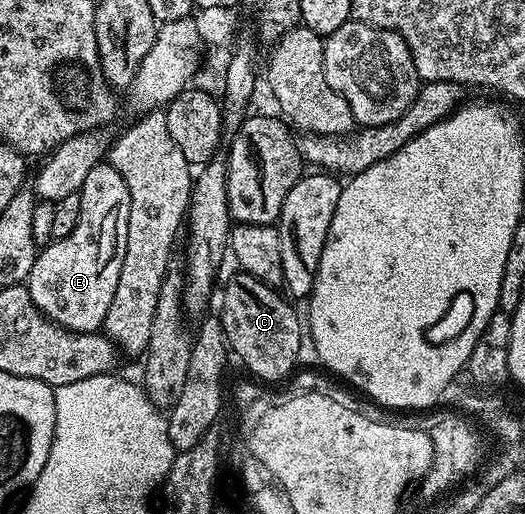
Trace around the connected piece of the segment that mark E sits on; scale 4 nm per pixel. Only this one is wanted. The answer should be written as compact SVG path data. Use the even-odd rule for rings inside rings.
M102 161L87 173L79 194L81 219L65 239L53 239L38 250L27 286L31 301L46 319L69 331L100 332L107 309L111 309L111 297L115 297L115 285L119 285L119 269L123 269L131 193L120 173Z

